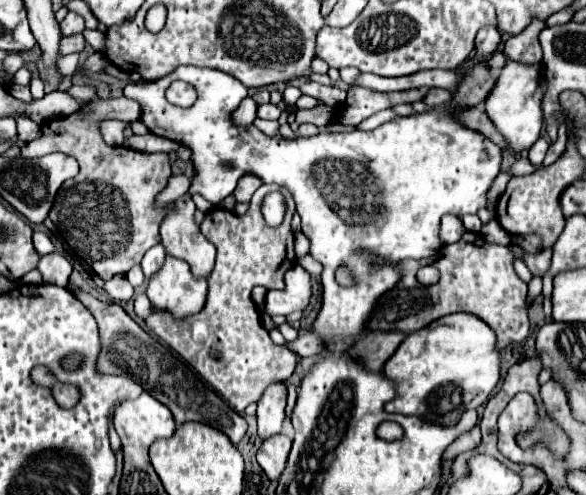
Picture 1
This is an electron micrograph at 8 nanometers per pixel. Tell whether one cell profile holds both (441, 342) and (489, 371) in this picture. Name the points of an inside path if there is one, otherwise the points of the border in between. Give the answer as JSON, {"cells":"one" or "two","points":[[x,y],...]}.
{"cells":"one","points":[[463,356]]}

